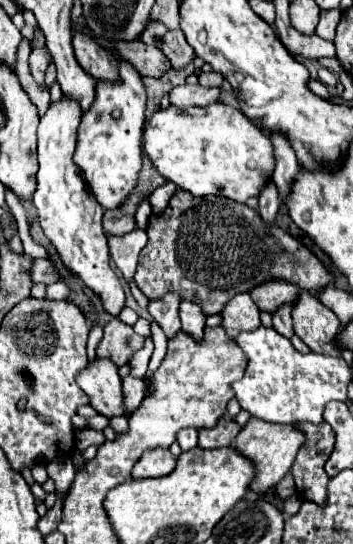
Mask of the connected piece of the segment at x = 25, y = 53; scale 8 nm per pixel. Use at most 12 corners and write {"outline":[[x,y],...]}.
{"outline":[[23,40],[17,52],[17,76],[39,116],[49,108],[49,90],[31,76],[31,46]]}

